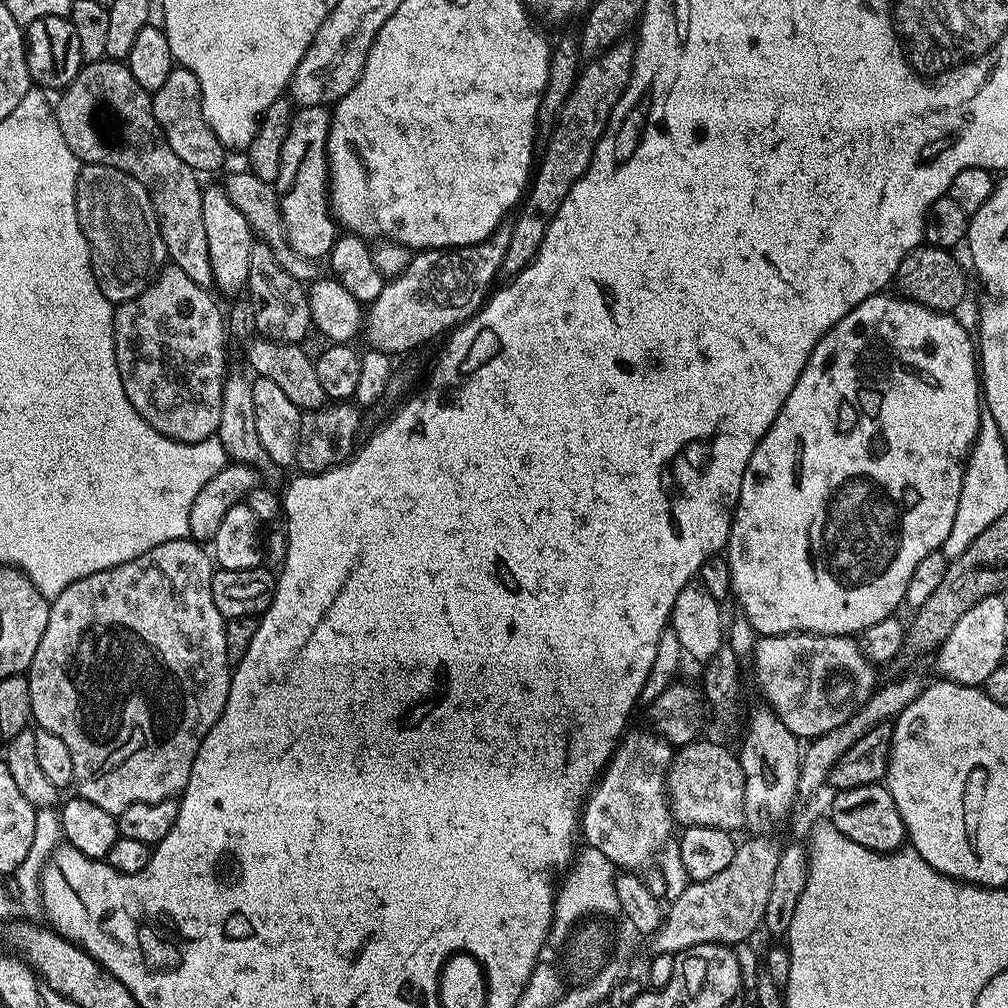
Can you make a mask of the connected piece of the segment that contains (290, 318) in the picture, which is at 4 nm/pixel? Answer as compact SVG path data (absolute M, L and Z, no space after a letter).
M259 242L253 243L250 250L250 274L246 296L254 306L256 330L263 339L299 345L307 338L308 331L313 331L305 285L286 274L286 270L274 258L270 248Z

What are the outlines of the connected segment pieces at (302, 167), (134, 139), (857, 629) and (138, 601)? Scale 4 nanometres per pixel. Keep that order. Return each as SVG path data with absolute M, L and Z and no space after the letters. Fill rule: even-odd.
M325 106L300 108L293 115L286 142L282 142L282 166L274 185L280 199L280 217L284 223L284 233L290 246L302 258L316 262L319 256L327 257L338 239L338 225L330 211L328 198L328 128L332 125L332 113Z
M107 58L85 63L59 96L60 101L55 101L54 111L58 130L62 130L62 138L66 138L66 146L70 146L72 153L84 164L114 166L142 182L152 203L150 212L158 222L167 259L178 270L194 278L198 286L211 289L210 246L206 246L206 226L202 226L202 184L196 181L199 180L197 173L186 166L186 162L174 154L174 150L170 150L152 113L151 95L142 86L138 86L138 82L134 82L134 74L130 74L127 63Z
M877 294L866 298L858 306L854 306L854 310L850 310L850 314L846 314L846 318L838 321L820 339L818 346L814 346L814 350L810 354L798 382L794 382L794 390L790 390L790 398L786 398L778 418L774 418L774 422L762 438L762 442L758 442L754 454L750 454L746 474L742 474L742 490L736 503L736 511L732 513L732 529L728 535L726 559L732 575L732 596L734 600L740 603L739 611L749 620L754 632L760 636L784 636L787 632L814 632L818 636L852 636L866 631L870 626L874 626L874 622L882 622L887 616L891 616L897 611L896 607L901 607L904 604L906 586L910 586L910 578L914 575L914 569L918 567L918 562L922 562L922 558L926 558L926 554L941 551L946 542L946 534L950 534L950 526L954 526L954 513L958 511L958 498L962 494L964 465L969 452L972 451L972 444L976 441L982 415L982 380L978 375L978 348L973 337L971 340L968 337L967 330L955 320L957 318L955 315L947 312L935 312L926 306L916 304L913 300L903 299L896 294L888 295Z
M185 538L162 542L162 546L154 546L154 550L146 550L138 558L130 558L130 562L114 566L110 570L102 570L98 574L90 574L86 578L78 578L62 594L58 594L51 601L48 609L48 625L46 634L42 634L42 642L38 642L38 650L34 653L34 662L30 662L27 670L28 685L30 686L30 706L32 718L41 729L50 734L58 734L66 746L70 746L70 758L74 761L74 788L79 799L94 802L102 810L112 815L120 815L127 806L134 806L138 802L162 802L169 798L176 798L183 793L194 766L194 758L198 754L198 746L210 734L214 722L222 714L226 706L226 698L232 681L232 668L226 654L226 618L214 606L212 593L212 573L214 560L211 555L196 540ZM112 712L148 712L140 720L140 728L132 732L132 736L124 737L124 732L116 728L112 721Z

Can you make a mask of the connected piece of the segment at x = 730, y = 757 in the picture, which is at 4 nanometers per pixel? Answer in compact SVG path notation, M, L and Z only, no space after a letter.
M697 738L690 744L679 745L675 749L672 764L668 767L666 797L668 809L672 812L677 825L689 828L720 828L724 832L735 833L736 828L743 829L746 778L744 777L739 755L724 744L715 744L712 740Z

